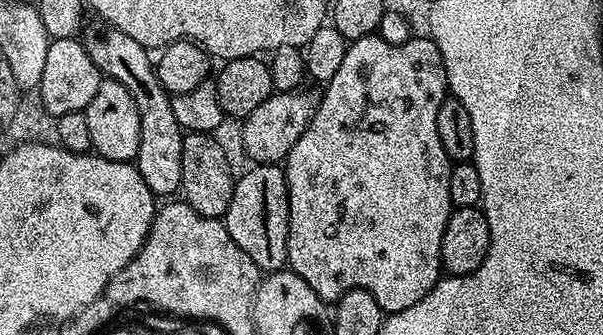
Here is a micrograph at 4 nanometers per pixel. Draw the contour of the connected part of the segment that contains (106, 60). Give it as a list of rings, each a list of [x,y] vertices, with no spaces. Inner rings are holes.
[[[113,28],[107,29],[107,31],[107,34],[100,35],[94,43],[89,43],[88,49],[96,68],[102,71],[106,78],[124,84],[124,88],[128,88],[128,92],[132,92],[132,100],[136,100],[136,112],[140,112],[140,148],[138,149],[136,165],[140,176],[144,176],[144,184],[148,184],[148,188],[154,195],[177,195],[182,188],[180,156],[182,155],[182,135],[184,131],[180,124],[176,124],[176,116],[172,112],[172,104],[170,103],[172,96],[160,84],[155,63],[152,58],[146,55],[149,54],[147,47],[136,44],[136,40],[132,40],[132,36],[124,36],[124,32]]]

